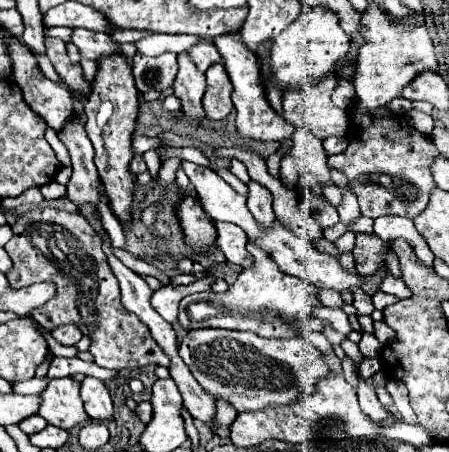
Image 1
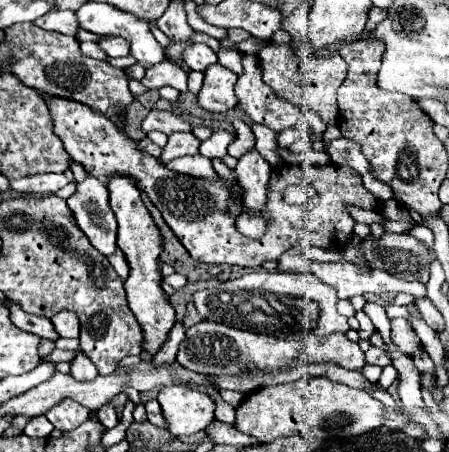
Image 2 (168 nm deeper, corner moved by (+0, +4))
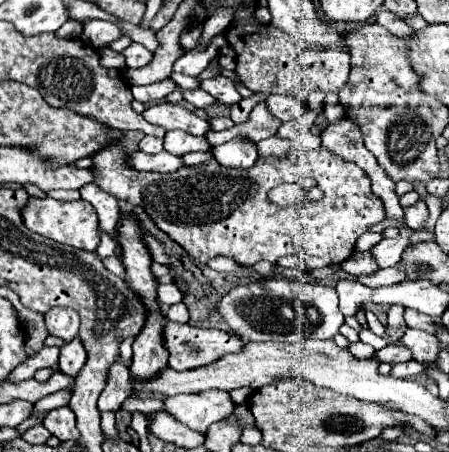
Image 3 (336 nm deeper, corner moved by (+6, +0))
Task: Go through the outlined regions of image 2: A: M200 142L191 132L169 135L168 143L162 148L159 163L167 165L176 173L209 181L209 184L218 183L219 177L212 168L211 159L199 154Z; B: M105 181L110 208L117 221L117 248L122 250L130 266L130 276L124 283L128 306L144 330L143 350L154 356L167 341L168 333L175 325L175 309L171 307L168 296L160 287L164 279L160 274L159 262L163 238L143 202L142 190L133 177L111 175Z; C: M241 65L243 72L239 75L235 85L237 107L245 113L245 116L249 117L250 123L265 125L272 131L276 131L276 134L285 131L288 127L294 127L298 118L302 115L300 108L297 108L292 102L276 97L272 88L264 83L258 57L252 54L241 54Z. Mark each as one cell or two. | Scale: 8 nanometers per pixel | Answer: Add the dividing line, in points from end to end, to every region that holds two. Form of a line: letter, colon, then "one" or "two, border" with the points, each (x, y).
A: two, border (198, 154), (178, 156), (167, 164)
B: one
C: one

